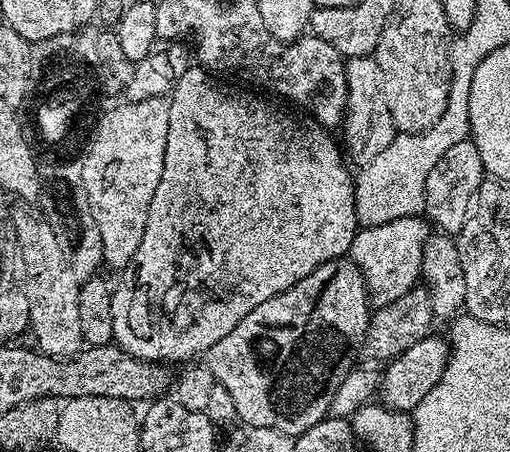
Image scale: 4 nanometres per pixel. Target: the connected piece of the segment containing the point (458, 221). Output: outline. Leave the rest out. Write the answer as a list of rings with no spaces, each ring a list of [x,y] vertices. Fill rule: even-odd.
[[[470,139],[462,143],[454,143],[454,147],[450,147],[450,151],[446,151],[442,159],[438,159],[434,167],[430,167],[430,175],[426,177],[426,187],[422,194],[423,216],[441,234],[460,233],[474,204],[478,187],[485,179],[482,155],[478,155],[476,144]]]

